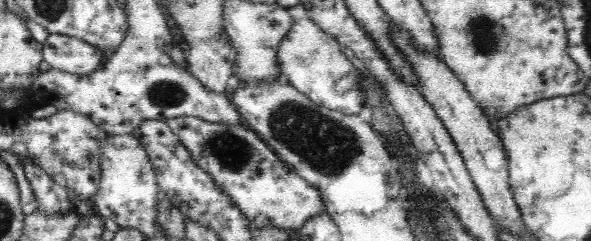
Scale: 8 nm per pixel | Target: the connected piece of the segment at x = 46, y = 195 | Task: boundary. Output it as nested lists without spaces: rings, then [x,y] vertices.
[[[25,157],[23,161],[24,171],[31,190],[36,196],[40,213],[57,215],[60,211],[71,211],[68,190],[54,183],[54,180],[36,165],[32,157]]]

